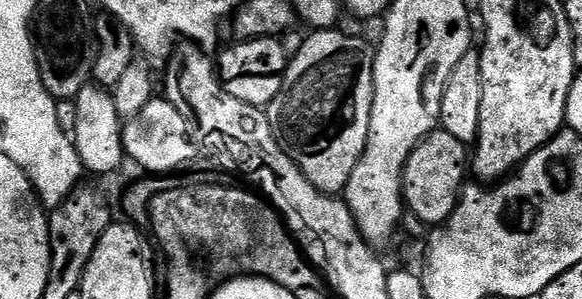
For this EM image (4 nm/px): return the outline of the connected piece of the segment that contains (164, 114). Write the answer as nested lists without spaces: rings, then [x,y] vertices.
[[[154,97],[132,119],[123,124],[124,153],[140,167],[145,167],[148,173],[164,173],[160,171],[176,171],[184,167],[192,158],[198,155],[198,143],[194,138],[190,125],[178,109],[169,103],[167,98]]]

